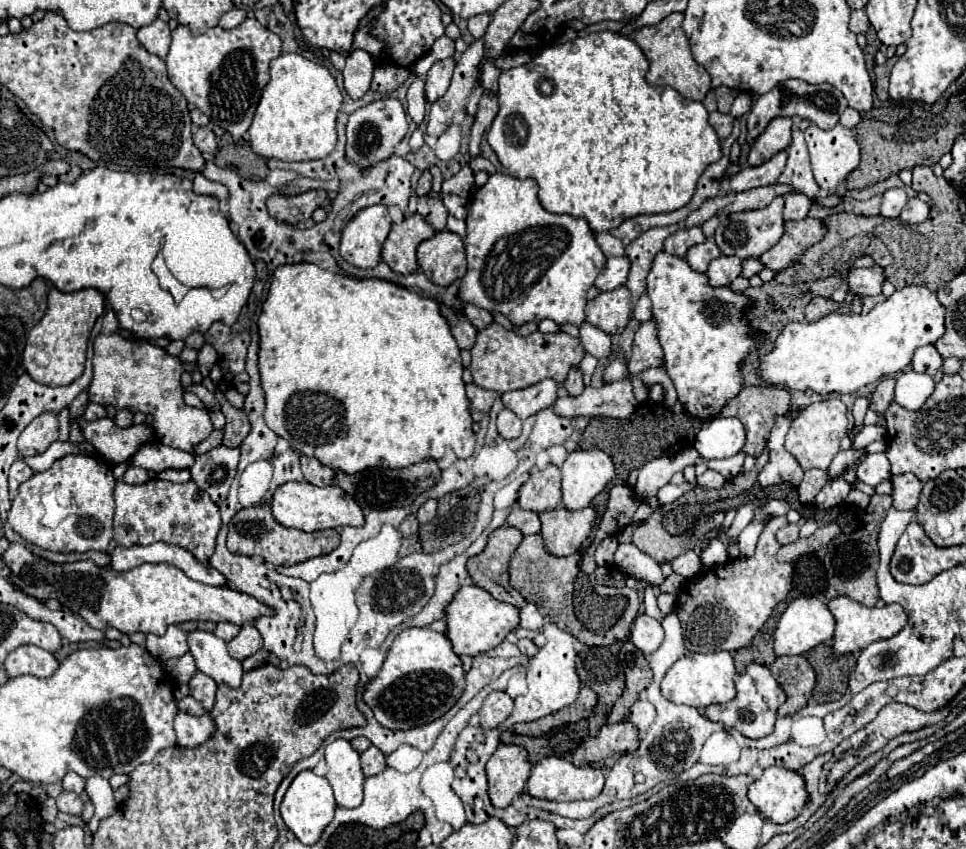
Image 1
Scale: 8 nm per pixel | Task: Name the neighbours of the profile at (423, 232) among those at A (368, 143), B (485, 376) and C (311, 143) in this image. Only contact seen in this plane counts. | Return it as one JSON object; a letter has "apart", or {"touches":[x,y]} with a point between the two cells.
{"A":"apart","B":"apart","C":"apart"}

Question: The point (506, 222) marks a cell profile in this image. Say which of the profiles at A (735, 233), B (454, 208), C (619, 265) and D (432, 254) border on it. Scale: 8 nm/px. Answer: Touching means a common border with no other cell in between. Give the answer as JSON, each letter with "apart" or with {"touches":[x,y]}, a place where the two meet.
{"A":"apart","B":{"touches":[468,210]},"C":{"touches":[600,270]},"D":{"touches":[466,258]}}

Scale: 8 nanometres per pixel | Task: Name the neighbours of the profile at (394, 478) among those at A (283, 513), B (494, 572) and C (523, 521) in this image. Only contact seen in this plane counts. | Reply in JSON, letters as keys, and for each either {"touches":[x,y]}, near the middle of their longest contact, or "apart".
{"A":{"touches":[350,495]},"B":"apart","C":"apart"}

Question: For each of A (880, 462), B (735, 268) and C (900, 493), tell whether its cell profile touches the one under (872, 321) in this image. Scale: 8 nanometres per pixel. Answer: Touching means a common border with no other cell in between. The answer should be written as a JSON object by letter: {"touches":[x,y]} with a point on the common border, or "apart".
{"A":"apart","B":"apart","C":"apart"}

